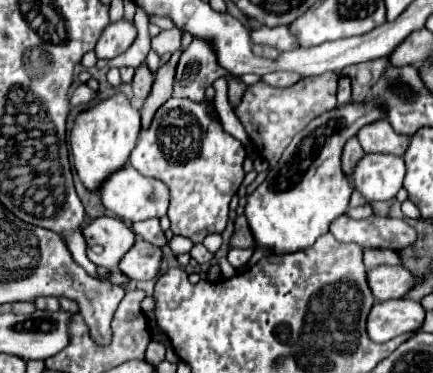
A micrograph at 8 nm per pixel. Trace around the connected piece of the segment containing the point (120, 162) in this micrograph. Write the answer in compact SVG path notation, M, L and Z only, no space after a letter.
M116 92L114 96L100 100L92 108L78 112L72 132L70 132L70 146L74 156L74 168L82 180L82 184L96 192L100 182L104 182L114 170L128 164L128 156L136 146L136 138L140 134L140 112L130 104L130 100Z

